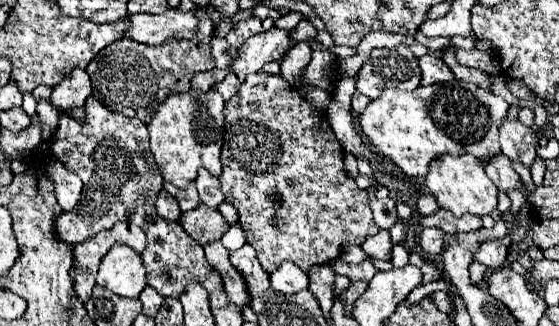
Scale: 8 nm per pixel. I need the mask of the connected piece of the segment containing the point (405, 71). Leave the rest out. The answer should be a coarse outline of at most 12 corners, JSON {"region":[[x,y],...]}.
{"region":[[406,45],[374,49],[356,89],[376,99],[386,87],[420,87],[418,59]]}

